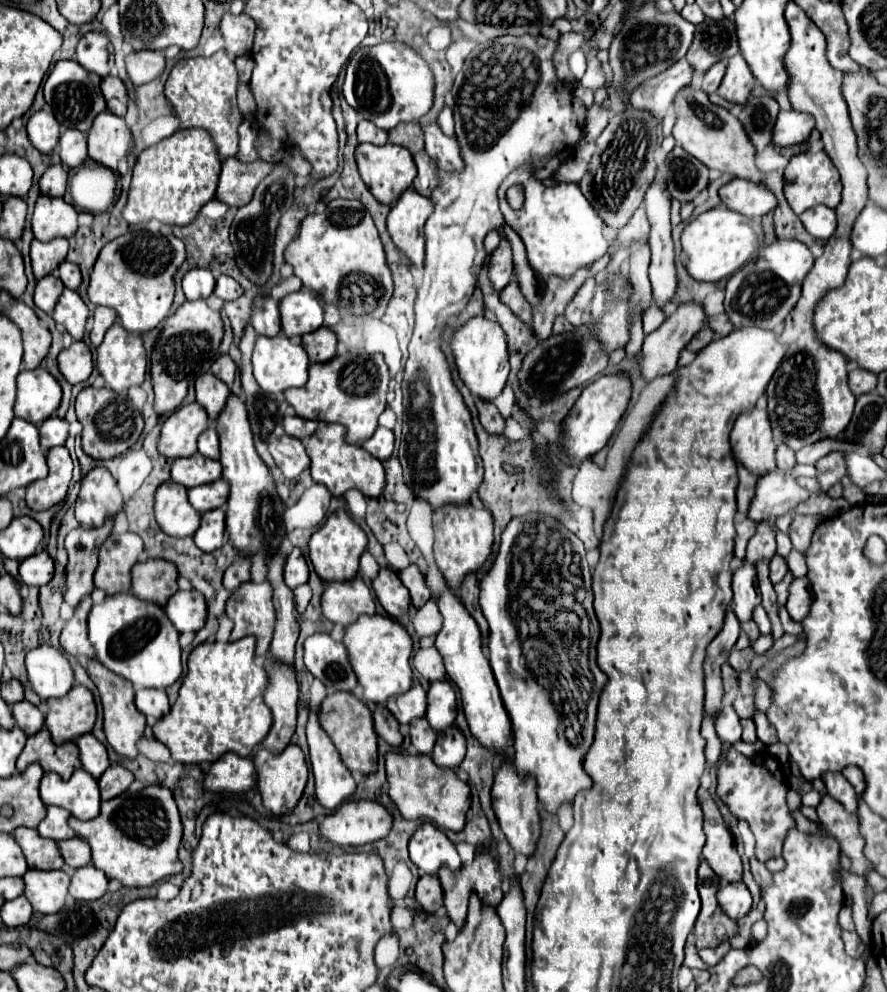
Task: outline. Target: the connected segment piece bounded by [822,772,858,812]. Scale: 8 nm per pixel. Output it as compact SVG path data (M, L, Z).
M836 772L836 774L822 774L822 780L826 784L826 790L832 798L836 798L838 802L842 802L842 806L848 810L848 812L856 812L856 792L852 788L852 784L842 776L842 772Z

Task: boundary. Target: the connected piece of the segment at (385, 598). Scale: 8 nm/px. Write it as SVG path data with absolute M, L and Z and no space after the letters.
M380 568L378 576L372 580L372 588L378 602L392 618L402 618L408 612L410 594L392 568Z

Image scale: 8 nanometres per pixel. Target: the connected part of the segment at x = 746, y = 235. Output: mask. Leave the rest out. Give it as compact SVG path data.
M726 206L696 216L692 222L686 224L680 238L682 250L688 256L686 270L698 282L718 282L722 278L730 278L752 258L752 254L762 246L762 240L764 230L758 220L736 214Z

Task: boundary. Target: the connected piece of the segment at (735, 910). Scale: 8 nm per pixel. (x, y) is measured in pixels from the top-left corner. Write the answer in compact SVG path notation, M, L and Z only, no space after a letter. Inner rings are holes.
M732 882L718 890L718 904L728 918L738 920L750 912L752 896L744 882Z

